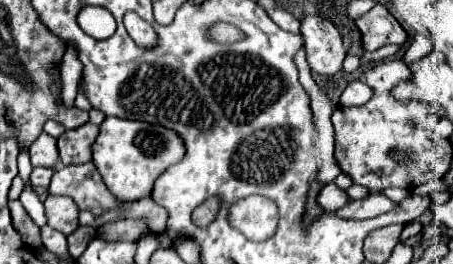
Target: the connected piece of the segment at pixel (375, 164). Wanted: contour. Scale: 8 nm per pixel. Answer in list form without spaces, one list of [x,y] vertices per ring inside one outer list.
[[[383,62],[361,76],[369,88],[373,88],[373,98],[365,106],[343,108],[339,106],[333,116],[335,128],[335,160],[341,172],[349,174],[355,184],[367,186],[371,192],[383,192],[385,188],[415,188],[427,182],[429,176],[429,152],[435,144],[435,132],[419,126],[417,118],[427,116],[427,106],[423,102],[397,102],[391,96],[391,88],[403,80],[411,78],[411,70],[401,62]]]

